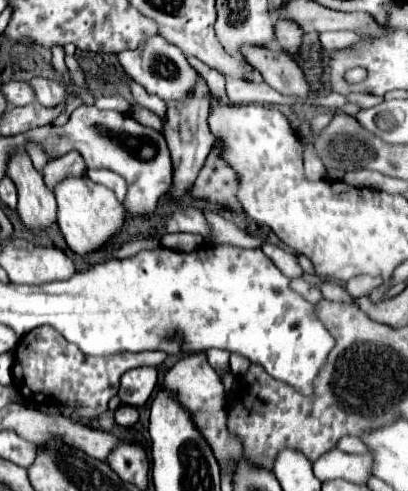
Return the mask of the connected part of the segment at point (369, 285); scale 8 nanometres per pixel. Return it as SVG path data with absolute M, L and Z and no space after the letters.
M356 276L352 280L348 280L348 286L346 290L352 294L352 296L364 296L364 294L370 294L374 288L378 288L382 284L380 278L370 278L370 276Z

